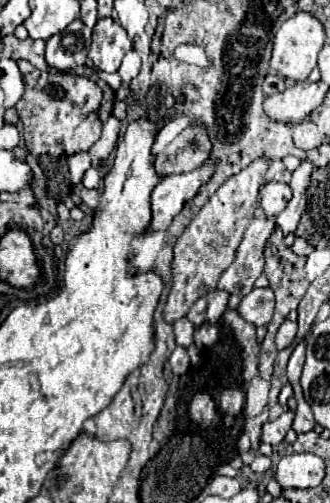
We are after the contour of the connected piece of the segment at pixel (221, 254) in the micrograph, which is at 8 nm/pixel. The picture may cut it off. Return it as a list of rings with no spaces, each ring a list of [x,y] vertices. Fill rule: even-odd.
[[[265,158],[251,162],[239,174],[231,176],[199,210],[193,222],[185,228],[185,232],[175,242],[175,258],[173,258],[173,286],[163,310],[165,322],[173,324],[183,318],[189,308],[195,304],[199,296],[205,296],[209,290],[217,288],[219,276],[231,266],[235,260],[237,248],[243,240],[243,234],[253,218],[257,208],[257,194],[261,188],[261,174],[267,170],[269,162]]]

